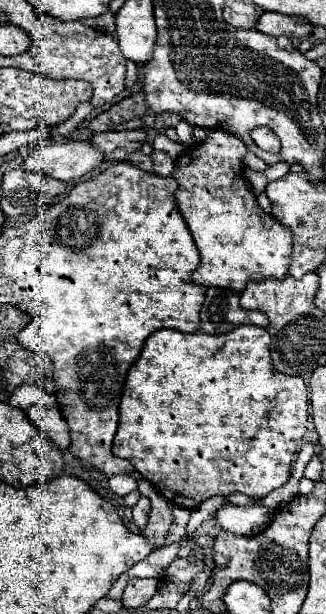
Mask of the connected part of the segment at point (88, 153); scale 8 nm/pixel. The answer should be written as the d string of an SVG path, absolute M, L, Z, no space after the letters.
M70 141L46 145L32 151L22 167L28 171L42 171L60 181L74 181L104 163L104 153L88 141Z

